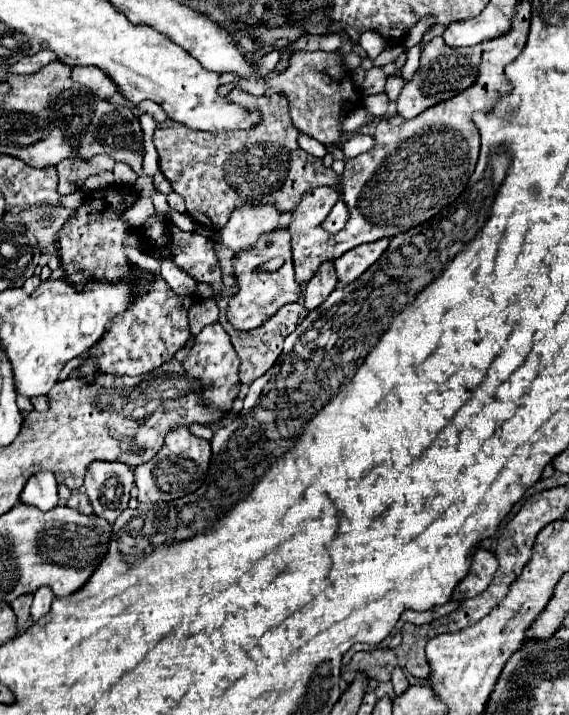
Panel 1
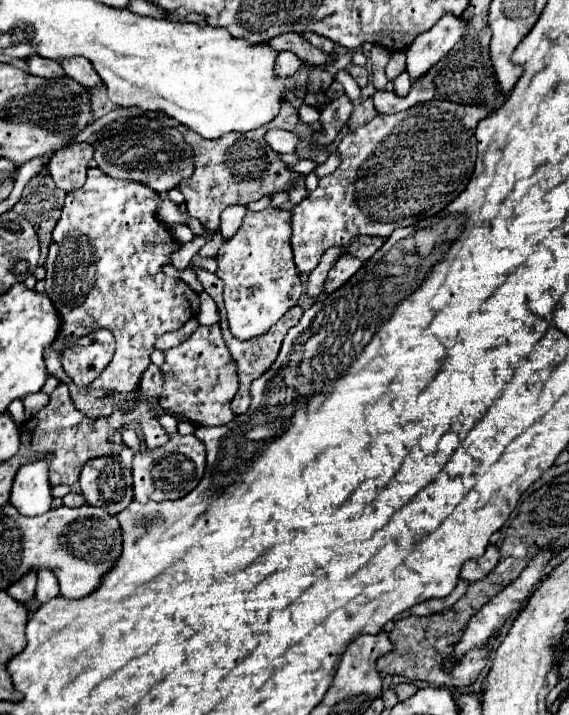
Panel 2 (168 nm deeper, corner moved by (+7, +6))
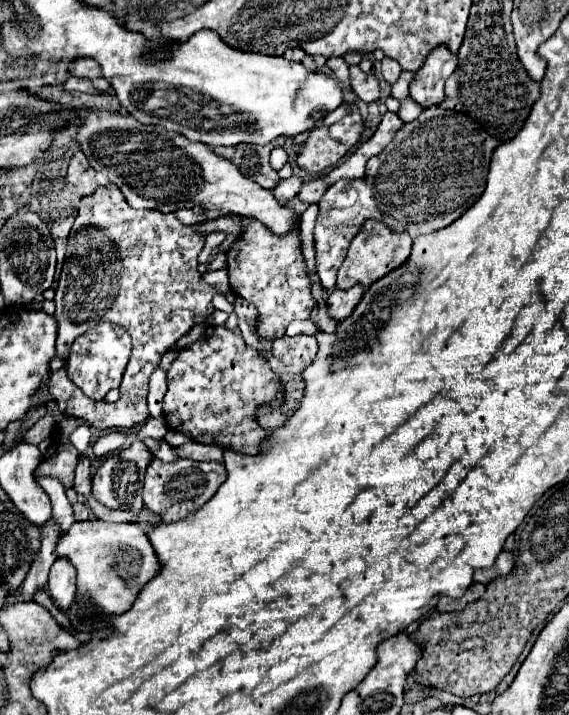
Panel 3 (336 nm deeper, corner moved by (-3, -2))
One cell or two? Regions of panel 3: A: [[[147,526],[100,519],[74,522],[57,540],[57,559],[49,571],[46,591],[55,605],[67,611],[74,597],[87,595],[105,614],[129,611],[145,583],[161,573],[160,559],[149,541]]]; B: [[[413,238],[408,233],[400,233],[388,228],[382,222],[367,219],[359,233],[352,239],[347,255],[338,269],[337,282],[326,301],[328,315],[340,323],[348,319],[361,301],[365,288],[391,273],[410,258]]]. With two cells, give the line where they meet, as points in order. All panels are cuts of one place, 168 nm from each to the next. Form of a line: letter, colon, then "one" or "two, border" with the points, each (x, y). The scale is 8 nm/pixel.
A: two, border (57, 557), (64, 556), (75, 569), (76, 592), (78, 594)
B: two, border (335, 288), (347, 289), (354, 284), (361, 284), (364, 288)

